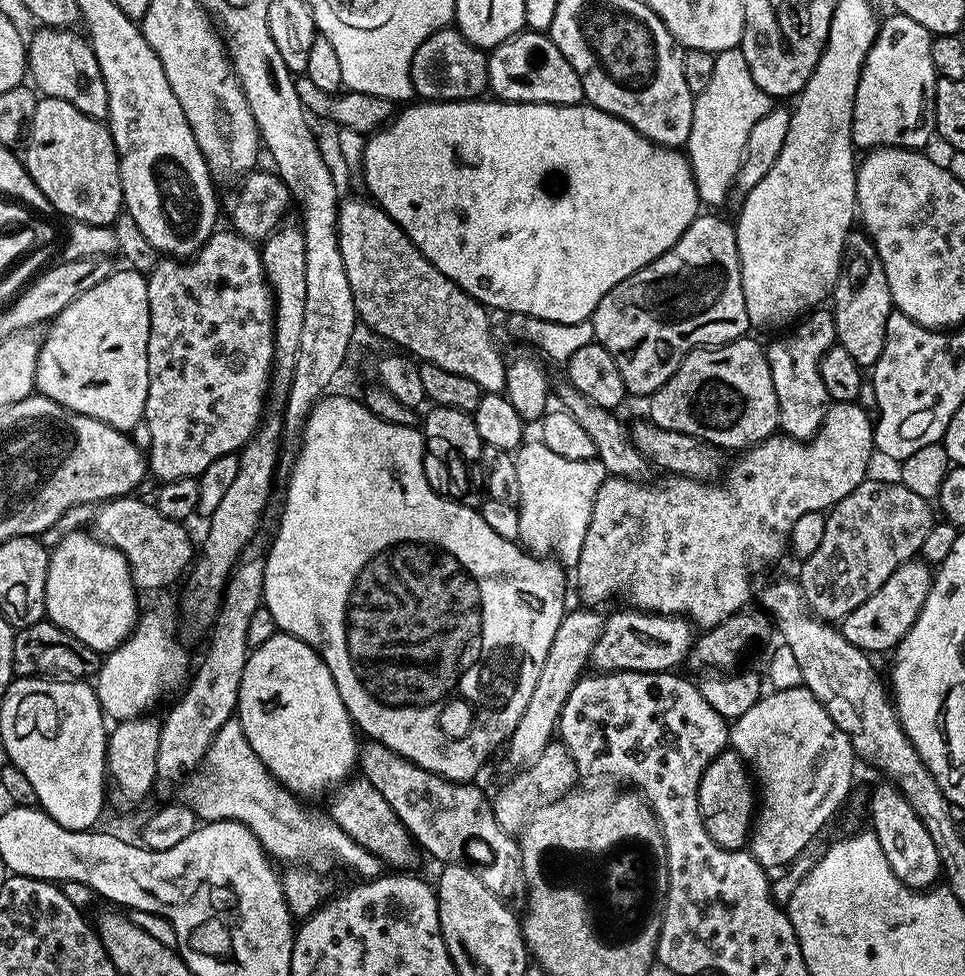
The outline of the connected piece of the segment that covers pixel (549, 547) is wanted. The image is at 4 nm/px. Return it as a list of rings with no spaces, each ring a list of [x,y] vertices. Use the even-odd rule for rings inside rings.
[[[536,438],[521,444],[514,455],[520,495],[519,543],[537,558],[553,556],[565,569],[575,569],[582,554],[586,526],[590,526],[594,498],[609,477],[606,466],[598,459],[561,458]]]

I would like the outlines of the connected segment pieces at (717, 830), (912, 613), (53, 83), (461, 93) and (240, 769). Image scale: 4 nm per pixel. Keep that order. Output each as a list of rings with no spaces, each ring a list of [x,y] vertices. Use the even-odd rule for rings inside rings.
[[[731,750],[717,754],[710,766],[706,766],[706,774],[702,774],[702,782],[698,786],[698,806],[710,838],[723,848],[743,849],[750,840],[757,804],[754,780],[744,759]]]
[[[920,558],[907,560],[898,566],[894,574],[890,574],[890,578],[886,578],[886,582],[882,582],[882,586],[878,586],[878,590],[874,590],[866,602],[862,602],[862,606],[854,606],[854,610],[850,610],[850,614],[839,621],[838,627],[846,642],[869,654],[891,653],[895,650],[902,638],[906,638],[910,626],[914,626],[932,589],[933,575],[933,569]]]
[[[40,26],[37,29],[32,40],[30,36],[26,47],[30,80],[33,80],[31,83],[38,89],[39,95],[62,98],[78,106],[82,114],[103,121],[108,115],[108,95],[106,82],[102,82],[102,70],[98,66],[98,58],[94,54],[92,45],[81,33],[79,36],[76,30],[47,26]]]
[[[455,26],[439,28],[418,50],[410,66],[412,91],[421,101],[479,100],[489,91],[488,58],[483,48],[475,48]]]
[[[239,719],[228,720],[226,726],[218,730],[200,767],[183,781],[180,790],[179,799],[192,808],[197,821],[233,820],[245,824],[269,857],[276,862],[281,860],[284,866],[325,870],[331,864],[341,864],[357,872],[360,878],[381,875],[382,861],[370,854],[370,850],[358,846],[358,842],[344,833],[331,816],[307,812],[300,805],[303,803],[269,774],[262,758],[258,758],[250,742],[246,742]]]

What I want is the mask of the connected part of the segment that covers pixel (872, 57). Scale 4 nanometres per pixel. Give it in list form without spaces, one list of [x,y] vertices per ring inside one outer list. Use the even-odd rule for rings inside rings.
[[[899,14],[884,16],[874,46],[866,54],[854,94],[852,143],[857,149],[927,149],[936,131],[936,82],[934,58],[930,58],[932,33]]]

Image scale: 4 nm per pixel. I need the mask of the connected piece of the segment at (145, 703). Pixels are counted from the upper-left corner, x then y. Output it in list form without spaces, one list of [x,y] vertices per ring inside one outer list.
[[[152,608],[141,611],[132,633],[120,643],[114,651],[107,653],[100,661],[100,670],[94,677],[96,697],[105,717],[113,721],[135,720],[145,715],[156,704],[156,699],[163,694],[180,676],[180,644],[175,640],[177,617],[168,608]]]

